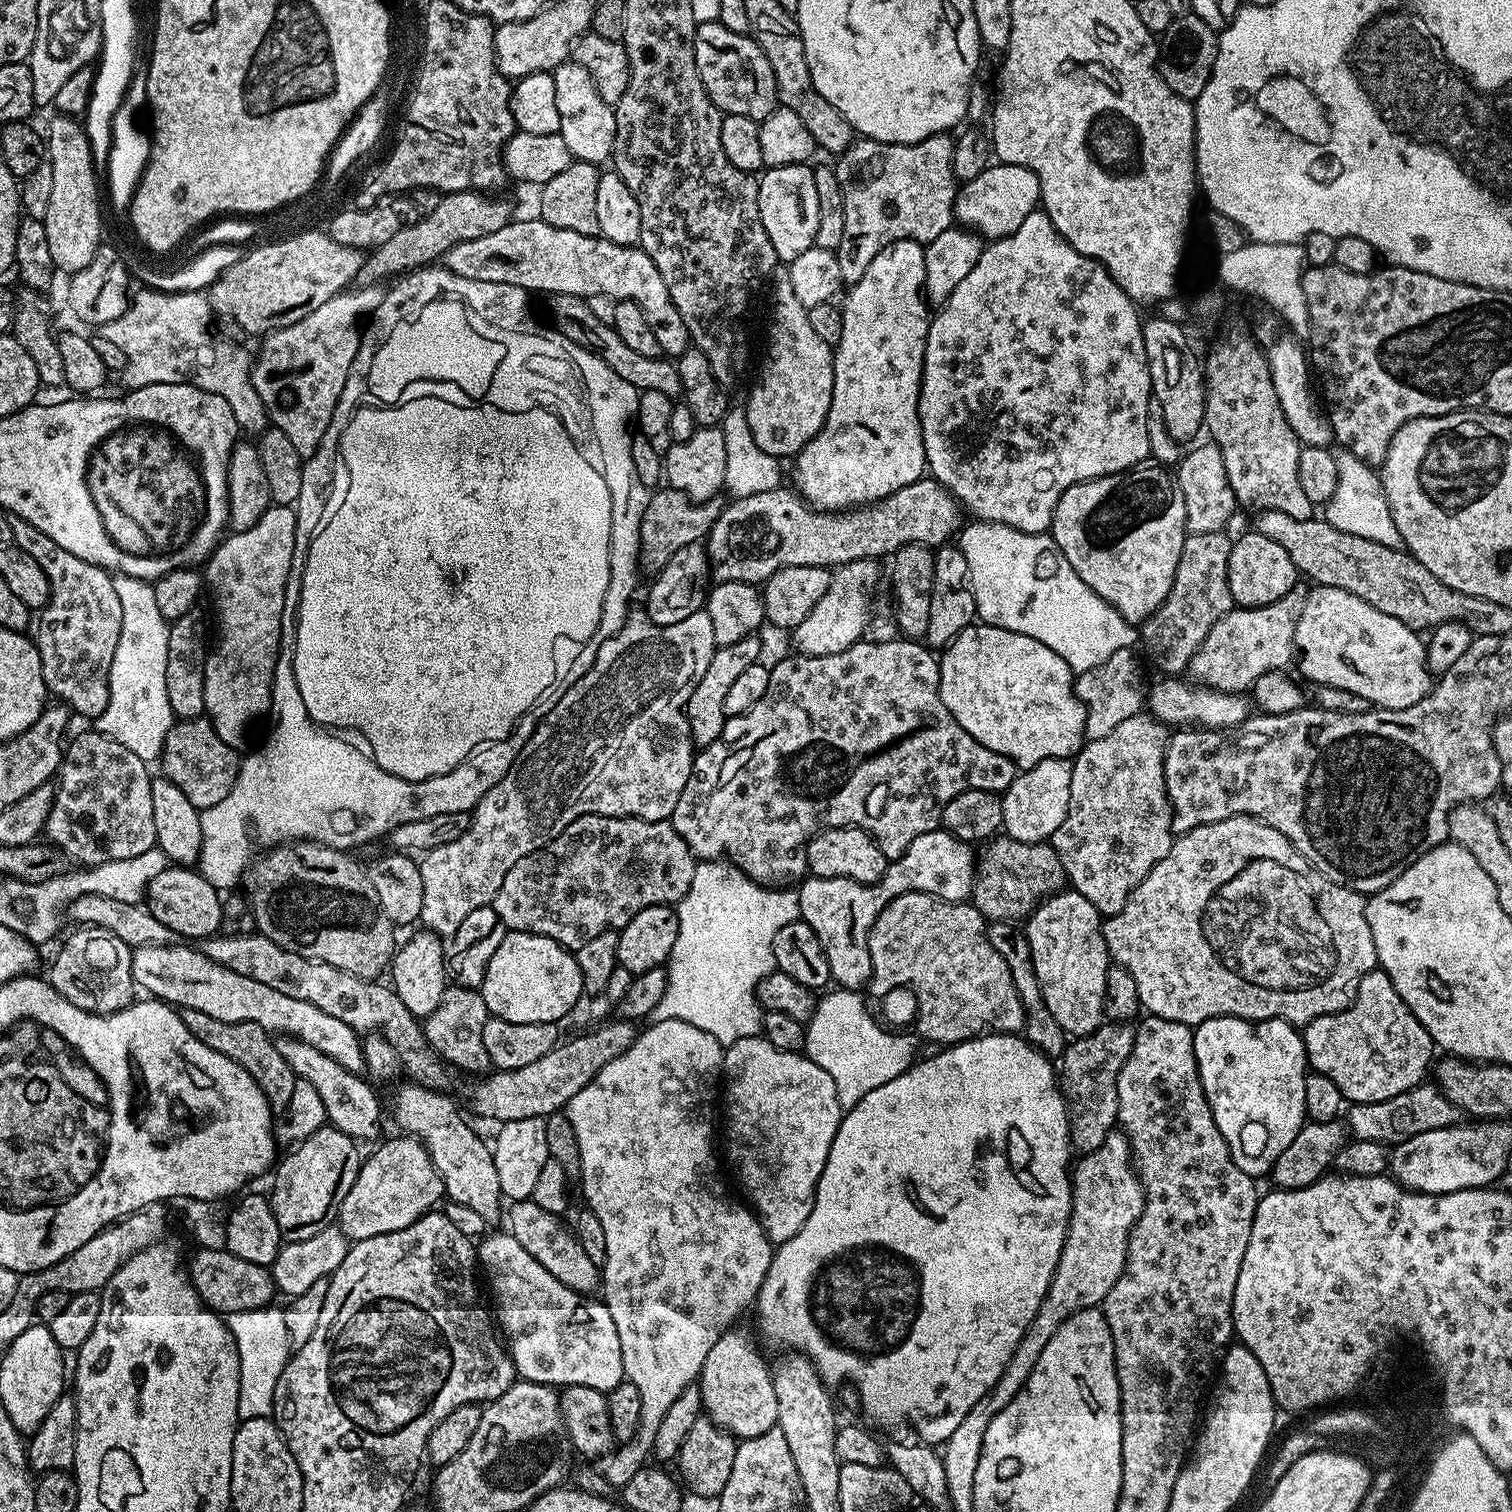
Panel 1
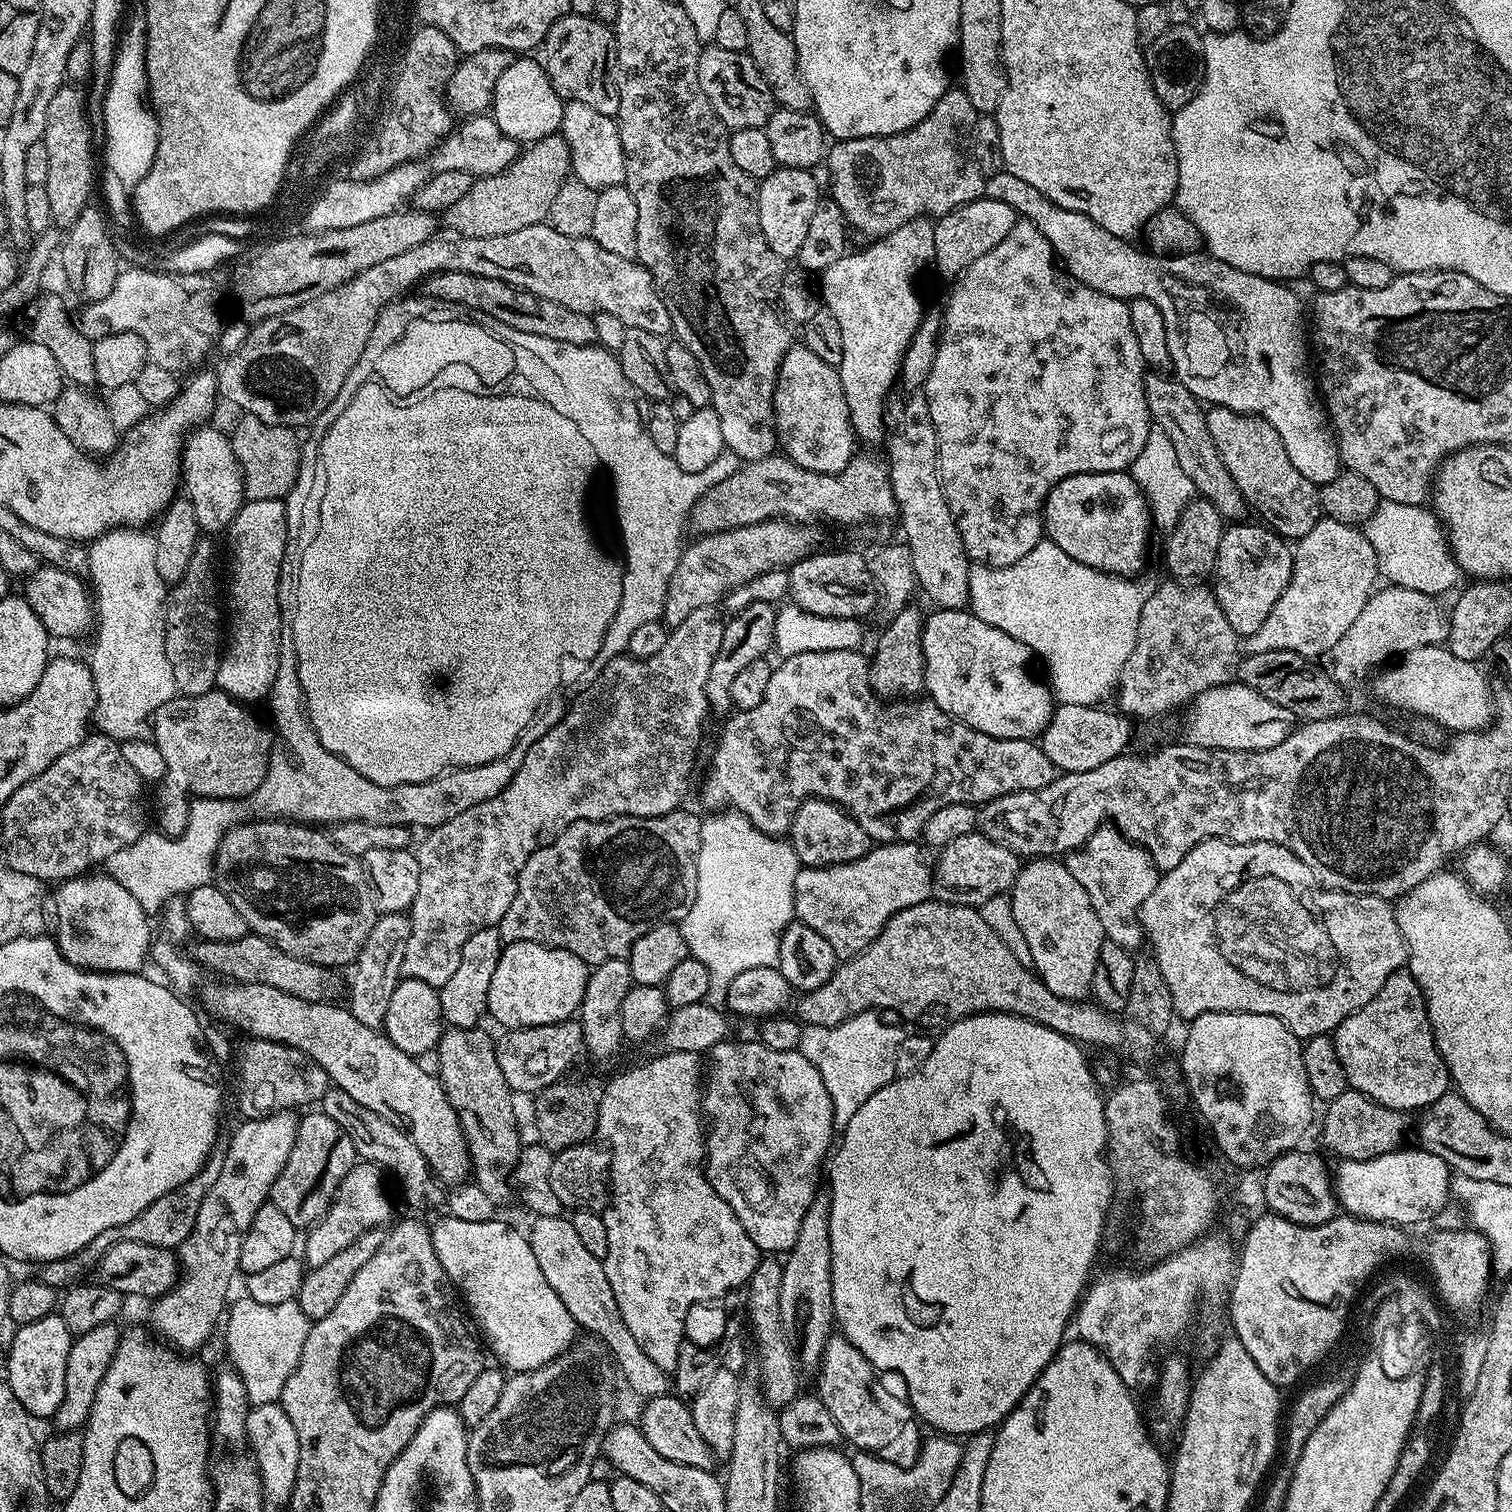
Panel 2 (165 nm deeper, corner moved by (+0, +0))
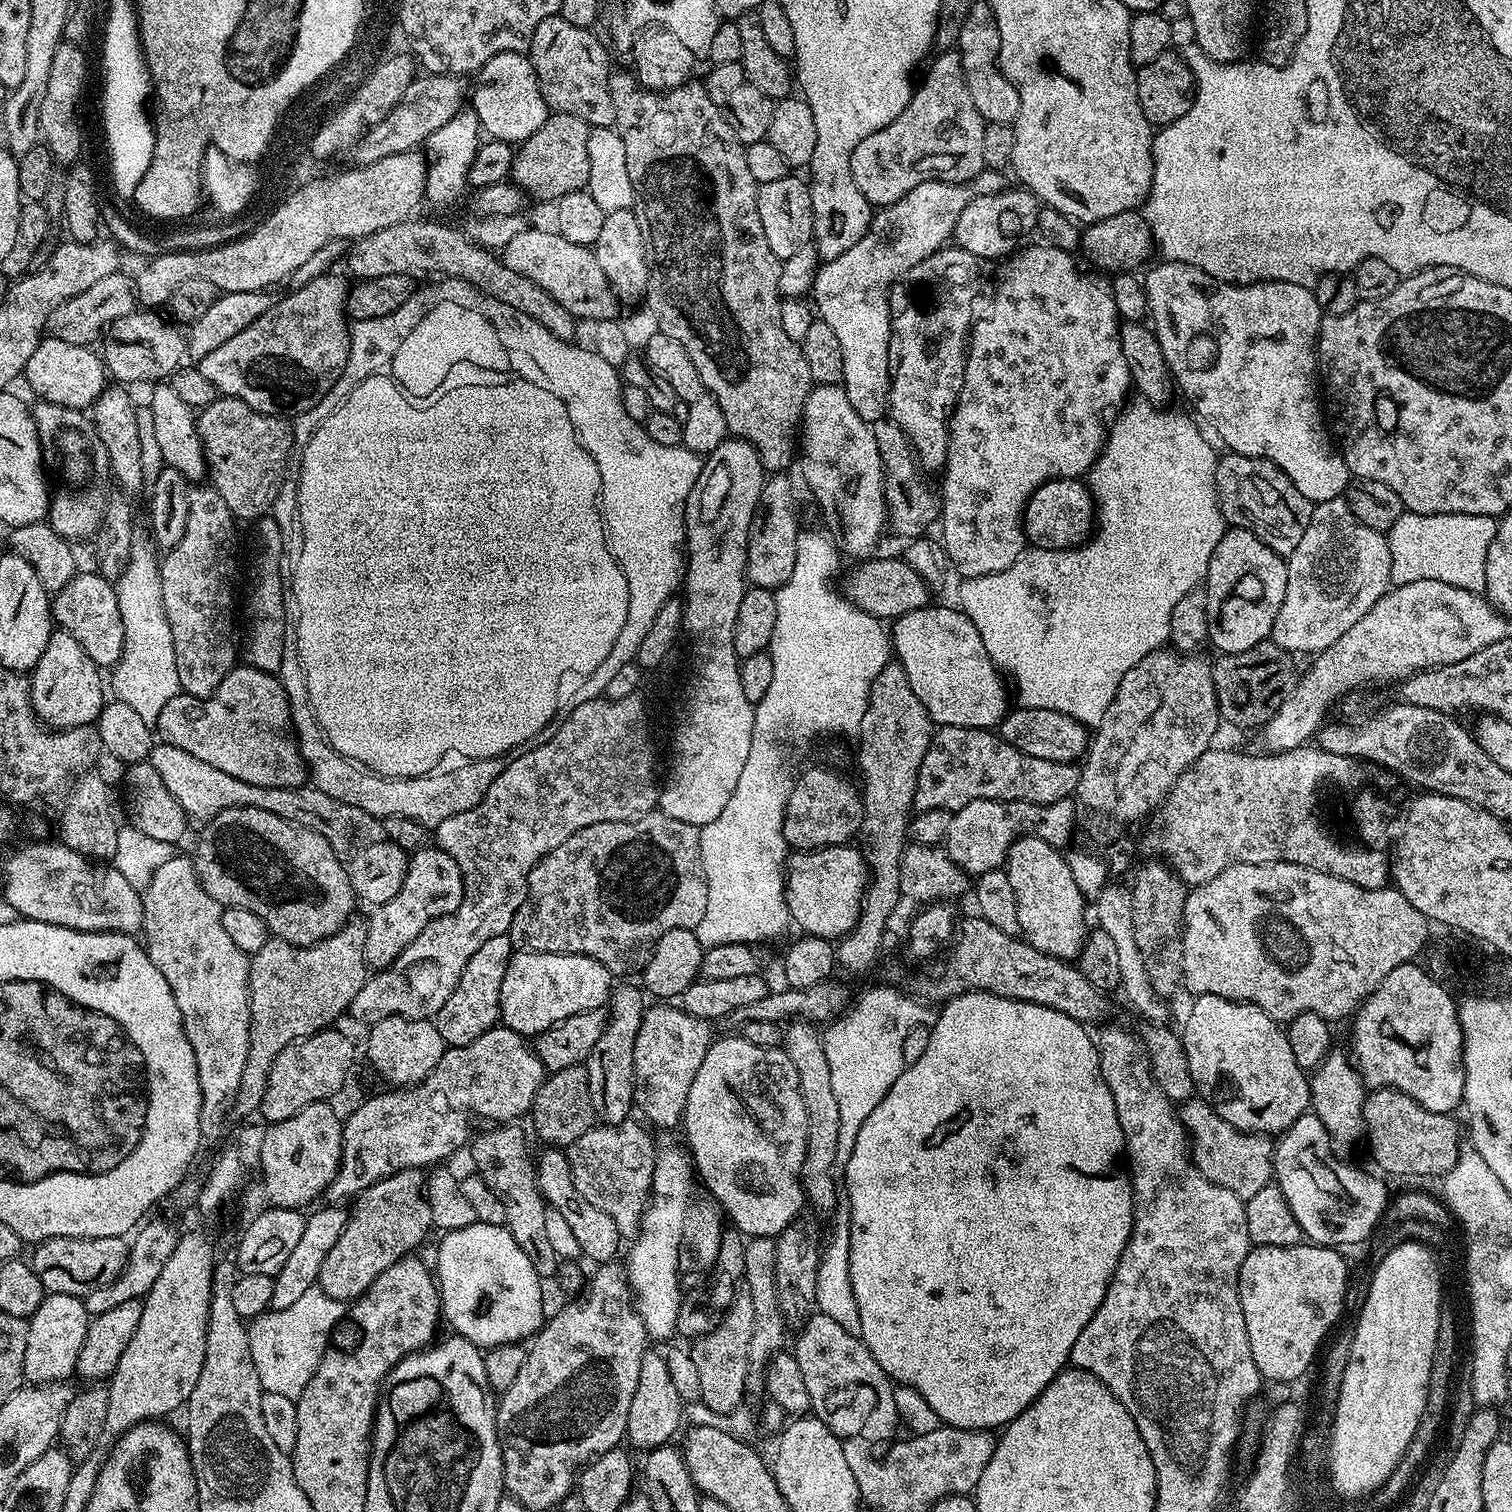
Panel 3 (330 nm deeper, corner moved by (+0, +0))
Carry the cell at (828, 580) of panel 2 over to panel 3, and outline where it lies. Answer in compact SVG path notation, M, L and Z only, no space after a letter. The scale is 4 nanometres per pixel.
M869 558L855 565L856 569L849 574L842 584L842 595L856 607L869 612L881 622L895 621L897 616L910 614L910 610L929 607L930 589L925 580L909 566L907 560L876 560Z

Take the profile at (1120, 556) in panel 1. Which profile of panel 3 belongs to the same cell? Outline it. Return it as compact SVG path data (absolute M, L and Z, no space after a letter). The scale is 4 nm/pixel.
M1076 478L1048 480L1032 492L1024 508L1024 534L1029 545L1038 548L1075 548L1094 531L1094 501L1087 483Z

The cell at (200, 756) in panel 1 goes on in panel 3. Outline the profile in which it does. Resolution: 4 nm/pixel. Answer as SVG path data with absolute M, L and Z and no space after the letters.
M247 666L232 668L226 678L222 678L213 696L207 696L205 700L183 694L170 698L170 702L162 706L162 714L158 714L154 728L163 743L178 746L178 750L186 750L186 754L194 754L194 758L254 786L302 788L310 776L296 741L296 732L292 728L288 695L279 675L270 672Z

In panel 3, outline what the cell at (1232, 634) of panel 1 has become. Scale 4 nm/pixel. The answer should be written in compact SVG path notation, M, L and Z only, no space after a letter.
M1344 498L1313 507L1306 534L1286 557L1286 563L1286 598L1282 598L1282 610L1274 618L1270 640L1289 654L1319 654L1334 646L1392 584L1387 535L1362 526Z

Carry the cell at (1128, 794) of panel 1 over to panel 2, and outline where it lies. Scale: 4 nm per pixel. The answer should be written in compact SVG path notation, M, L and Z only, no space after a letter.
M1101 826L1081 848L1067 853L1066 863L1070 874L1082 882L1082 890L1090 894L1094 914L1102 922L1106 939L1129 950L1136 950L1140 943L1143 945L1146 937L1140 925L1142 902L1150 898L1162 875L1146 849L1128 840L1115 826Z

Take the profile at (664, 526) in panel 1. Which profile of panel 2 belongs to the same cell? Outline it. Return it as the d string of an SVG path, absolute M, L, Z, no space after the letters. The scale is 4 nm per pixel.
M783 454L741 463L736 473L715 484L692 507L691 531L693 528L696 534L711 534L779 519L809 526L815 525L815 520L825 520L844 528L864 528L867 524L895 521L898 513L887 463L881 457L879 460L876 456L860 455L853 455L846 470L838 474L806 470Z

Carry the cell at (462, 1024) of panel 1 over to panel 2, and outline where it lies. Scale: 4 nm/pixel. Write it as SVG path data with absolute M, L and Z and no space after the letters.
M449 1027L440 1037L434 1049L434 1057L440 1063L438 1079L444 1087L450 1106L458 1114L464 1136L468 1140L468 1152L472 1155L474 1183L482 1186L484 1193L497 1206L504 1206L514 1188L510 1181L522 1149L520 1128L516 1125L516 1108L512 1105L514 1093L498 1067L496 1045L493 1037L483 1032L483 1027Z

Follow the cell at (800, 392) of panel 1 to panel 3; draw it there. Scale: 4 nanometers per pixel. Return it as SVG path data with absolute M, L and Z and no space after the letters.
M840 384L815 385L806 398L798 468L799 464L817 506L836 531L839 551L845 557L853 556L856 562L869 559L879 546L880 535L886 532L888 523L884 467L869 421L858 418Z

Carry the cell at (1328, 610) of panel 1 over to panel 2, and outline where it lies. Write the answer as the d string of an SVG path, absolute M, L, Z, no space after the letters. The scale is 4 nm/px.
M1444 644L1422 646L1377 671L1371 681L1372 692L1382 703L1425 716L1449 728L1449 733L1483 732L1493 723L1494 699L1480 667L1479 663L1456 657Z

